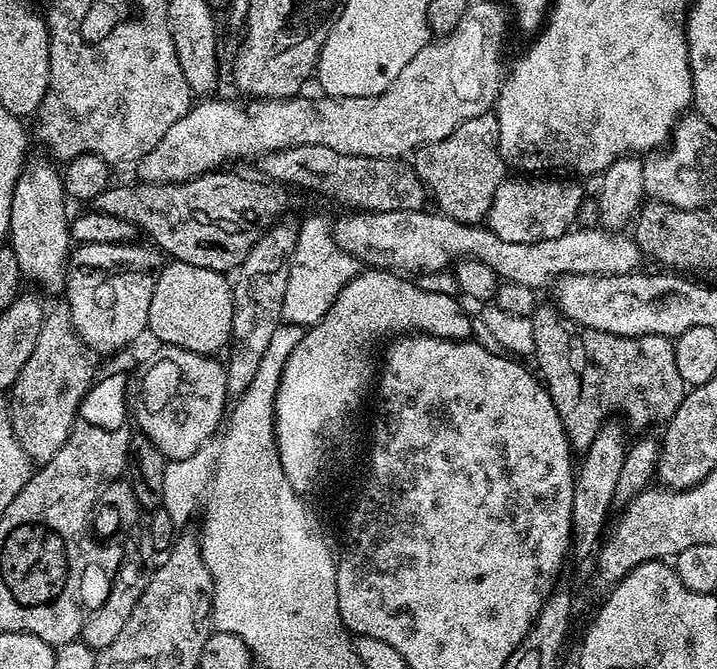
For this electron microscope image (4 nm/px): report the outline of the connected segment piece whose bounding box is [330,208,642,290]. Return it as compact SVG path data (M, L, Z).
M356 210L351 214L344 214L337 224L333 223L331 225L330 231L334 242L339 246L346 254L350 254L356 259L361 265L367 266L372 270L383 270L385 272L394 272L397 274L412 274L408 272L440 272L443 268L451 269L453 265L462 260L481 260L486 262L486 266L490 266L490 270L494 270L494 274L501 281L508 281L510 283L518 283L522 286L526 286L533 290L540 290L540 287L545 284L545 286L551 285L553 282L560 279L561 276L573 276L574 274L590 274L591 276L614 276L616 274L626 274L627 272L637 271L641 267L640 261L642 261L642 255L640 253L639 247L636 245L634 239L629 238L624 234L613 234L601 227L584 229L577 227L575 230L569 230L561 234L558 238L550 238L549 240L543 240L542 242L530 242L526 244L524 242L502 242L502 238L498 238L498 234L494 234L492 229L487 226L481 226L480 224L463 224L458 222L454 218L444 215L443 212L439 210L421 210L415 212L414 210L394 210L393 212L370 212L367 210Z

